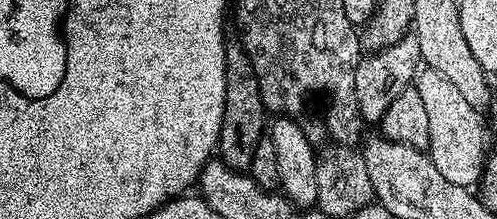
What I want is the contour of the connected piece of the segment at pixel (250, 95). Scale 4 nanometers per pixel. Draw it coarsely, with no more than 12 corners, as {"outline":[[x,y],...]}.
{"outline":[[240,41],[225,47],[217,156],[248,171],[267,109]]}

